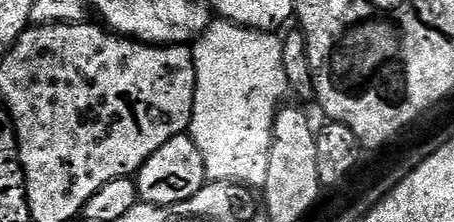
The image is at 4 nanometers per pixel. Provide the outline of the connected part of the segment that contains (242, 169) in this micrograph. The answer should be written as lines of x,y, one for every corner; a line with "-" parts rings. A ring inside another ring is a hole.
215,20
201,37
195,39
193,53
195,55
195,103
191,113
189,133
205,160
205,172
208,179
213,182
237,182
248,188
261,188
265,184
265,175
269,172
269,148
273,136
273,120
280,106
284,105
286,98
283,97
289,94
283,63
283,38
275,32
248,30
246,26
236,26
230,20

